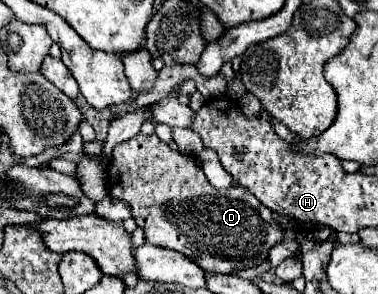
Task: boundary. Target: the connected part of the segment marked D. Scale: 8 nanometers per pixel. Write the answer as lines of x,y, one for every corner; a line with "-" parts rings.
137,134
113,148
109,164
109,194
131,208
131,216
143,230
145,242
181,252
207,272
231,274
235,270
257,266
267,258
269,248
283,238
283,230
277,228
271,210
265,208
249,190
243,186
229,186
227,190
213,188
191,156
163,144
155,134

